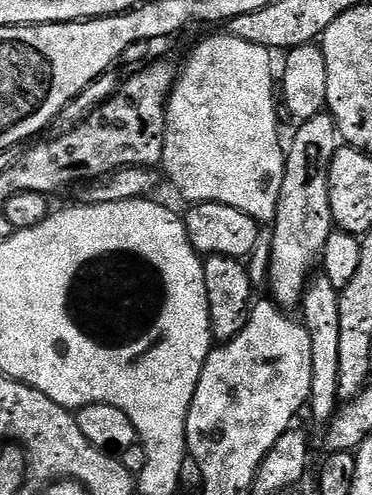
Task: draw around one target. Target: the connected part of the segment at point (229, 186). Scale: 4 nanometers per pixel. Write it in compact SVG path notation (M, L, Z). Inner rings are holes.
M226 32L215 34L207 38L191 54L187 67L182 67L178 75L175 88L171 92L171 98L167 102L167 131L165 132L165 144L163 145L163 160L161 170L164 175L171 177L171 182L188 198L188 203L216 202L217 204L229 204L241 212L245 212L260 224L271 224L275 221L275 209L281 196L281 184L285 176L284 143L279 143L279 114L275 111L277 106L277 74L271 71L272 51L257 44L249 44L249 40L241 40Z

